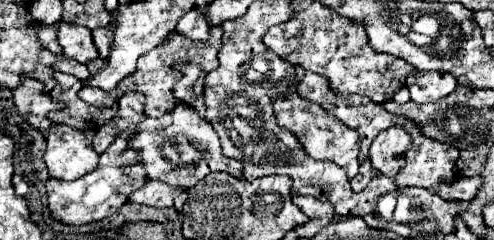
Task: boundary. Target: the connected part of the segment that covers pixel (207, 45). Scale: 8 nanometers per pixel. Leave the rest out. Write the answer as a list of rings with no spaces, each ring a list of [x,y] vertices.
[[[220,24],[216,26],[210,26],[210,36],[208,40],[202,40],[202,42],[196,42],[196,40],[190,40],[182,34],[174,34],[170,36],[168,40],[164,40],[162,44],[158,44],[156,48],[148,50],[144,56],[140,56],[138,60],[138,70],[124,78],[114,90],[110,92],[104,92],[100,88],[92,88],[92,86],[84,86],[80,90],[80,98],[92,106],[98,106],[98,108],[112,108],[126,92],[138,92],[138,94],[144,94],[146,96],[146,102],[144,102],[144,114],[146,116],[152,116],[152,118],[158,118],[170,110],[174,110],[176,104],[180,104],[174,96],[172,96],[172,86],[178,82],[178,72],[172,70],[172,64],[176,60],[182,60],[182,62],[192,62],[192,64],[198,64],[200,68],[204,68],[204,72],[210,72],[210,70],[216,70],[218,68],[218,50],[220,50],[220,44],[222,44],[222,28]]]

